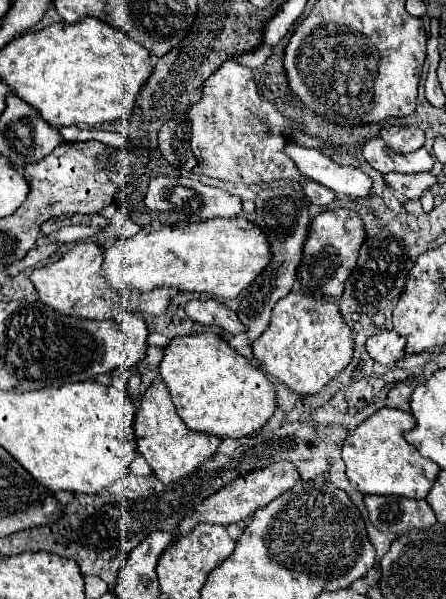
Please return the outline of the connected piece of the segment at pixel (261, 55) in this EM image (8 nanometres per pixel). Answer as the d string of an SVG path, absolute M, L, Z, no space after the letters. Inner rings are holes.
M261 44L261 46L259 46L257 50L253 50L253 52L245 52L245 54L235 56L235 60L243 62L243 66L259 68L259 66L263 66L263 64L265 64L265 60L271 56L271 52L273 52L273 48L269 48L269 46Z

